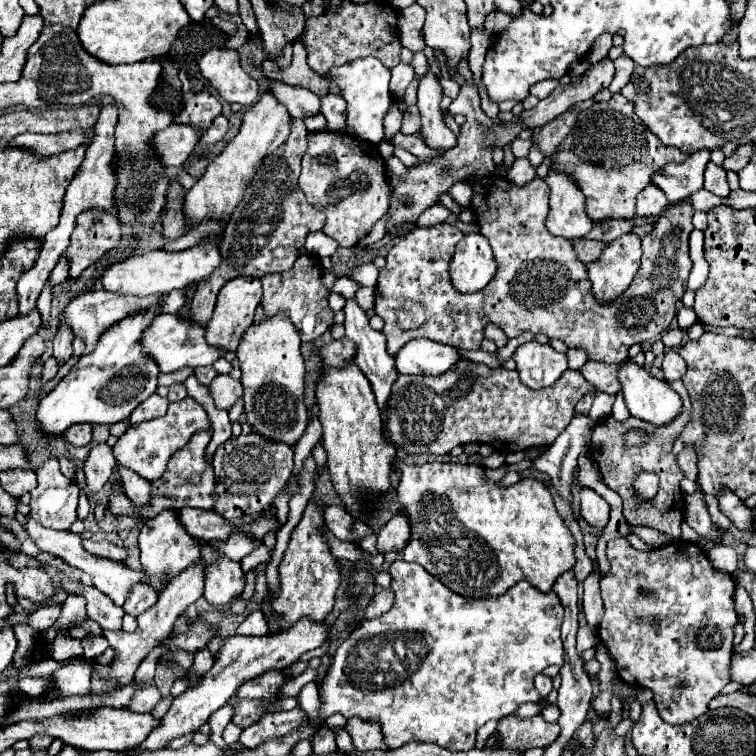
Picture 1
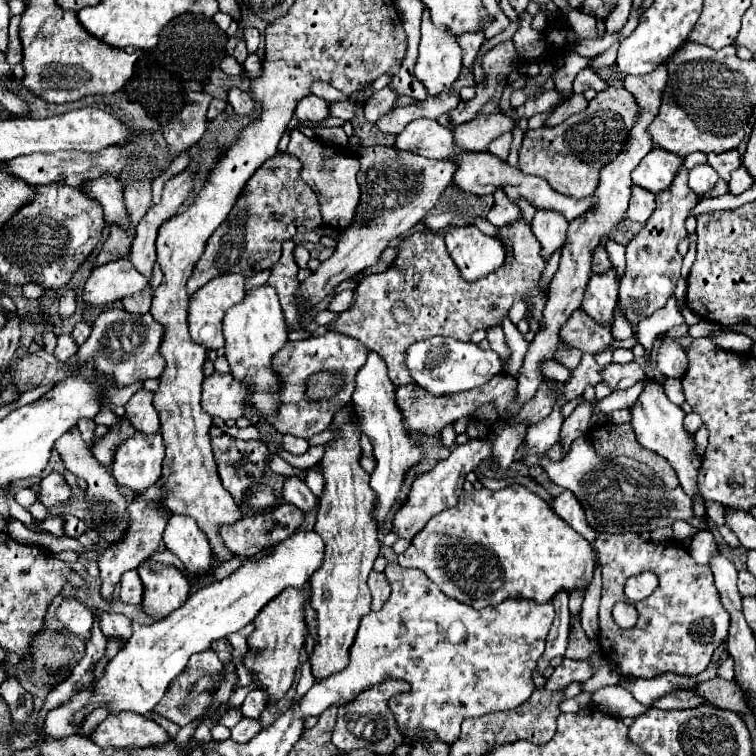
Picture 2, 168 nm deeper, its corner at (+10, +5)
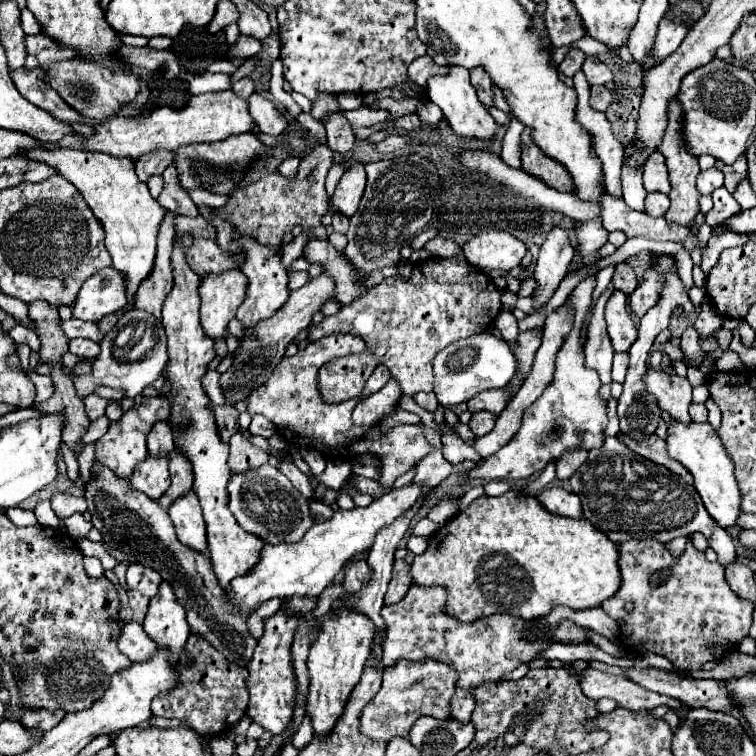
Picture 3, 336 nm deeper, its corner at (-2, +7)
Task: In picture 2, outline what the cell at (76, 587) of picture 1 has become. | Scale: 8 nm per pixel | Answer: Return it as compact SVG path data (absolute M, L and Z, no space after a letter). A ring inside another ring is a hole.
M94 611L94 615L100 619L100 627L106 639L124 639L126 643L128 635L132 635L132 623L128 617L112 611Z

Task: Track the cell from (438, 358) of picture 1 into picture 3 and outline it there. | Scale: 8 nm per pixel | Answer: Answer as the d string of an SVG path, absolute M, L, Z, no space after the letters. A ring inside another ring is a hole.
M488 333L472 335L466 339L458 339L440 353L436 353L434 393L442 405L456 405L462 401L470 401L474 395L486 389L504 387L512 379L514 371L516 371L516 361L504 339L498 339Z

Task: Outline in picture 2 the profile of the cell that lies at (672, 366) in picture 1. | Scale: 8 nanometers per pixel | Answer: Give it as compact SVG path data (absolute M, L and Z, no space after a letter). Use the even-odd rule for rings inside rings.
M670 337L662 339L662 345L656 355L656 367L664 375L680 379L688 369L686 349L676 339L670 339Z

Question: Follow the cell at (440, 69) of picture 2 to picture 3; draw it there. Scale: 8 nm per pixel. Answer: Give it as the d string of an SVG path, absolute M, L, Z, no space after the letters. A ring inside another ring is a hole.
M448 65L448 75L434 75L428 79L426 85L428 97L442 109L442 113L448 117L450 127L462 135L462 137L478 137L478 139L492 139L496 131L496 123L492 115L486 111L486 107L480 103L476 89L472 89L470 83L470 71L460 65Z

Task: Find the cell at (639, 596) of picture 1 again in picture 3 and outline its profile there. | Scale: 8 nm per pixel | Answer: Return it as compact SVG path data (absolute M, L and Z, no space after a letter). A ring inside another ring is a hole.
M656 539L624 541L624 543L620 543L618 567L620 567L620 575L622 575L620 589L616 591L616 595L612 595L610 599L606 599L602 603L602 609L606 615L610 615L618 623L620 643L624 647L630 647L634 653L656 653L656 655L666 657L674 667L700 669L702 665L706 665L712 659L720 659L726 649L730 649L732 645L738 645L748 635L748 629L752 625L754 605L750 601L736 597L736 593L732 593L732 589L726 581L724 567L718 561L716 563L706 561L704 553L694 549L692 543L688 543L688 547L680 559L674 559L670 555L670 551ZM664 567L672 567L672 577L668 579L668 583L662 587L650 587L648 577L654 571L664 569ZM626 603L632 603L634 609L626 611L624 609Z

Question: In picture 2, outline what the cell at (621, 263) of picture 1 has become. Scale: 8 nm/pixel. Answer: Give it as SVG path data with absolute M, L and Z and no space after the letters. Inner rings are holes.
M610 269L604 275L592 275L588 289L584 293L582 311L588 313L602 327L612 323L612 313L618 301L618 281L616 271Z

